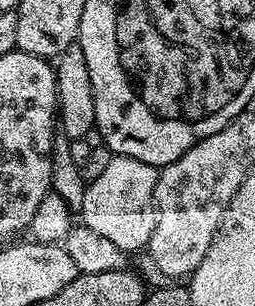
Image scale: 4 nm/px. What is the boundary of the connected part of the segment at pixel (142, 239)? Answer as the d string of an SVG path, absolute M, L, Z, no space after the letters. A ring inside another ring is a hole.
M114 156L98 175L98 180L85 185L85 196L79 208L83 225L106 236L118 248L133 252L147 247L156 223L157 167L142 164L142 160Z

